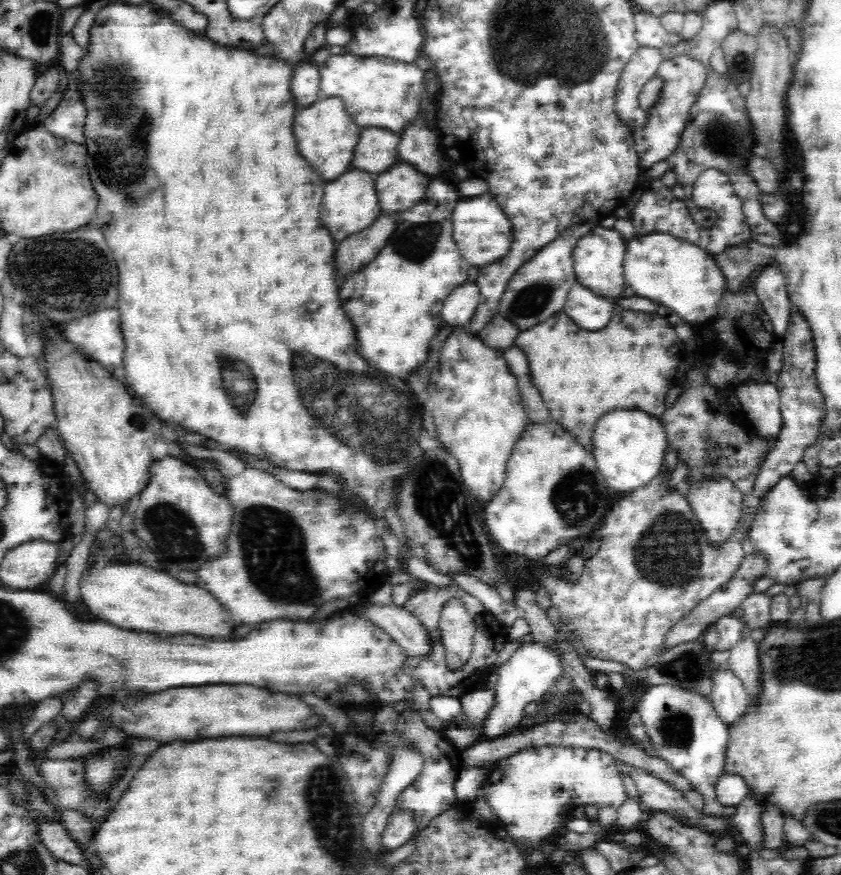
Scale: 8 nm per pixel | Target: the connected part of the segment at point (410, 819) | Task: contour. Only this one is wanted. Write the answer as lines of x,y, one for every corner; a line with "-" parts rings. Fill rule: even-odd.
396,809
388,818
382,833
382,843
387,852
393,851
408,843
418,833
414,814
408,810

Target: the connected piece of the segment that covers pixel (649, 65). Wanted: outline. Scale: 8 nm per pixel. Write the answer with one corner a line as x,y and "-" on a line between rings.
640,46
624,65
616,87
615,113
625,125
635,130
644,126
646,111
638,106
638,95
642,86
654,77
662,62
661,49

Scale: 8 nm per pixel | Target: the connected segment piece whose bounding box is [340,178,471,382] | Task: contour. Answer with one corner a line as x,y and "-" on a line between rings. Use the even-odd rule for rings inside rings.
432,178
424,198
416,206
396,215
396,230
378,256
360,272
364,280
358,280
358,274
354,274
342,284
340,300
344,300
344,308
352,312
352,320
356,320
356,332
360,332
360,342
357,340
356,348
358,355
364,358
369,368
376,368
394,380
406,382
427,362
430,342
444,328
440,308
446,296
468,280
468,268
471,266
462,258
453,237
453,208
461,199
450,184

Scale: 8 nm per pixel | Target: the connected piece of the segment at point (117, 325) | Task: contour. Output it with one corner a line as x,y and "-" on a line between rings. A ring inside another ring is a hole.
116,308
98,310
98,312
92,312
90,316
66,323
64,340
79,348
88,359
98,360
98,364
102,365
114,378
122,381
127,378
123,362
125,341
121,330
121,317

